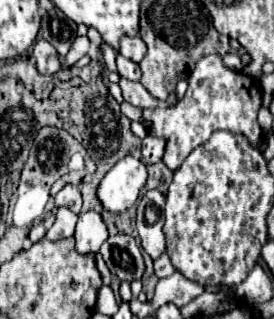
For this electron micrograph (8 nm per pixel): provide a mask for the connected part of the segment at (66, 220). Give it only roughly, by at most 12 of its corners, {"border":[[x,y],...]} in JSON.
{"border":[[66,207],[56,211],[56,221],[46,239],[60,241],[74,235],[76,215]]}

